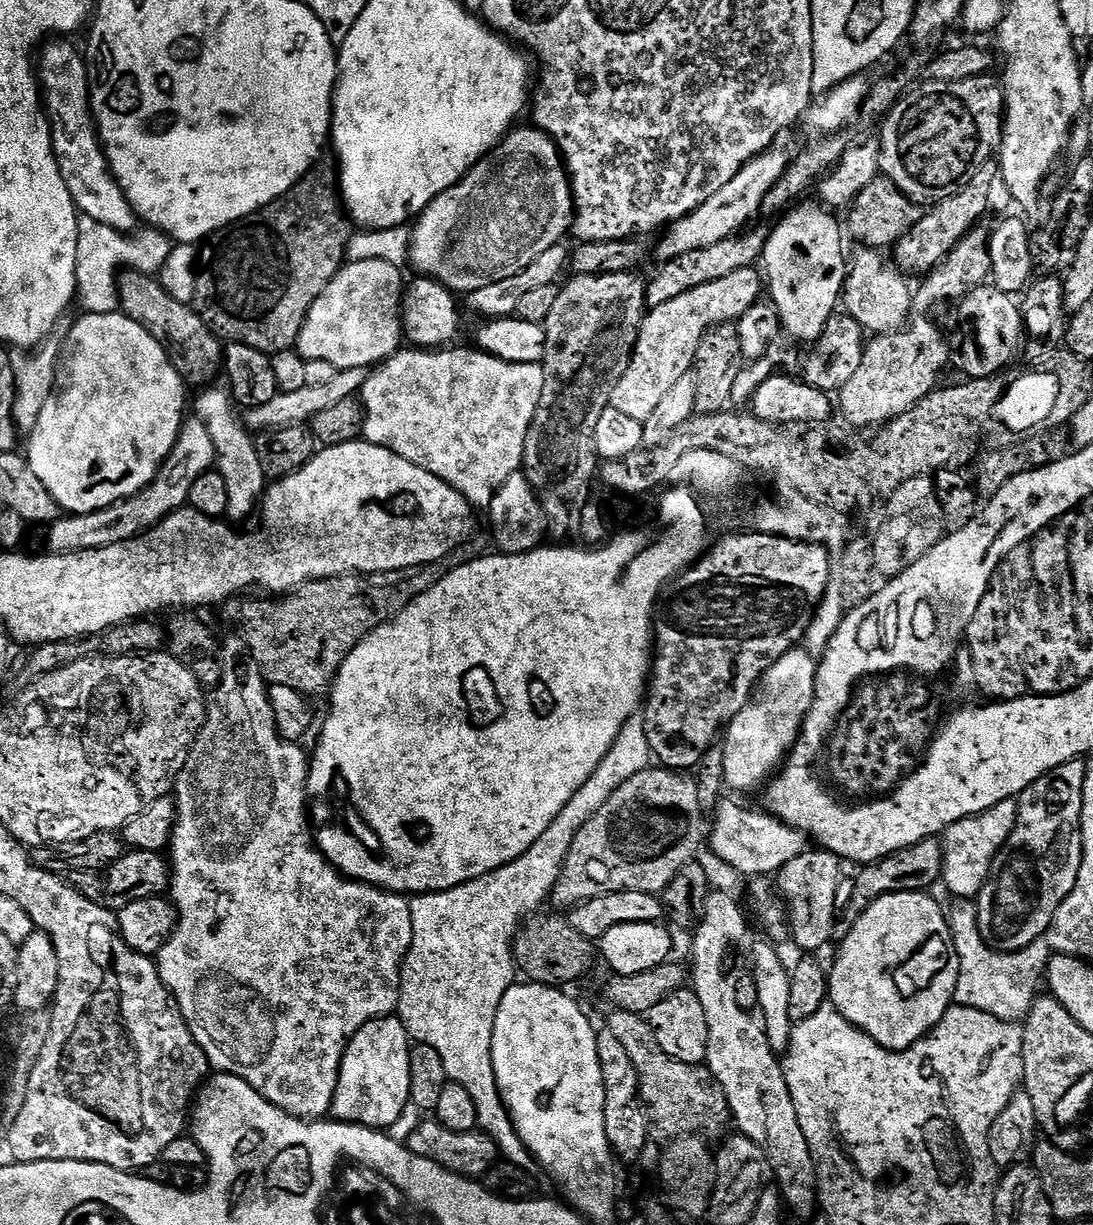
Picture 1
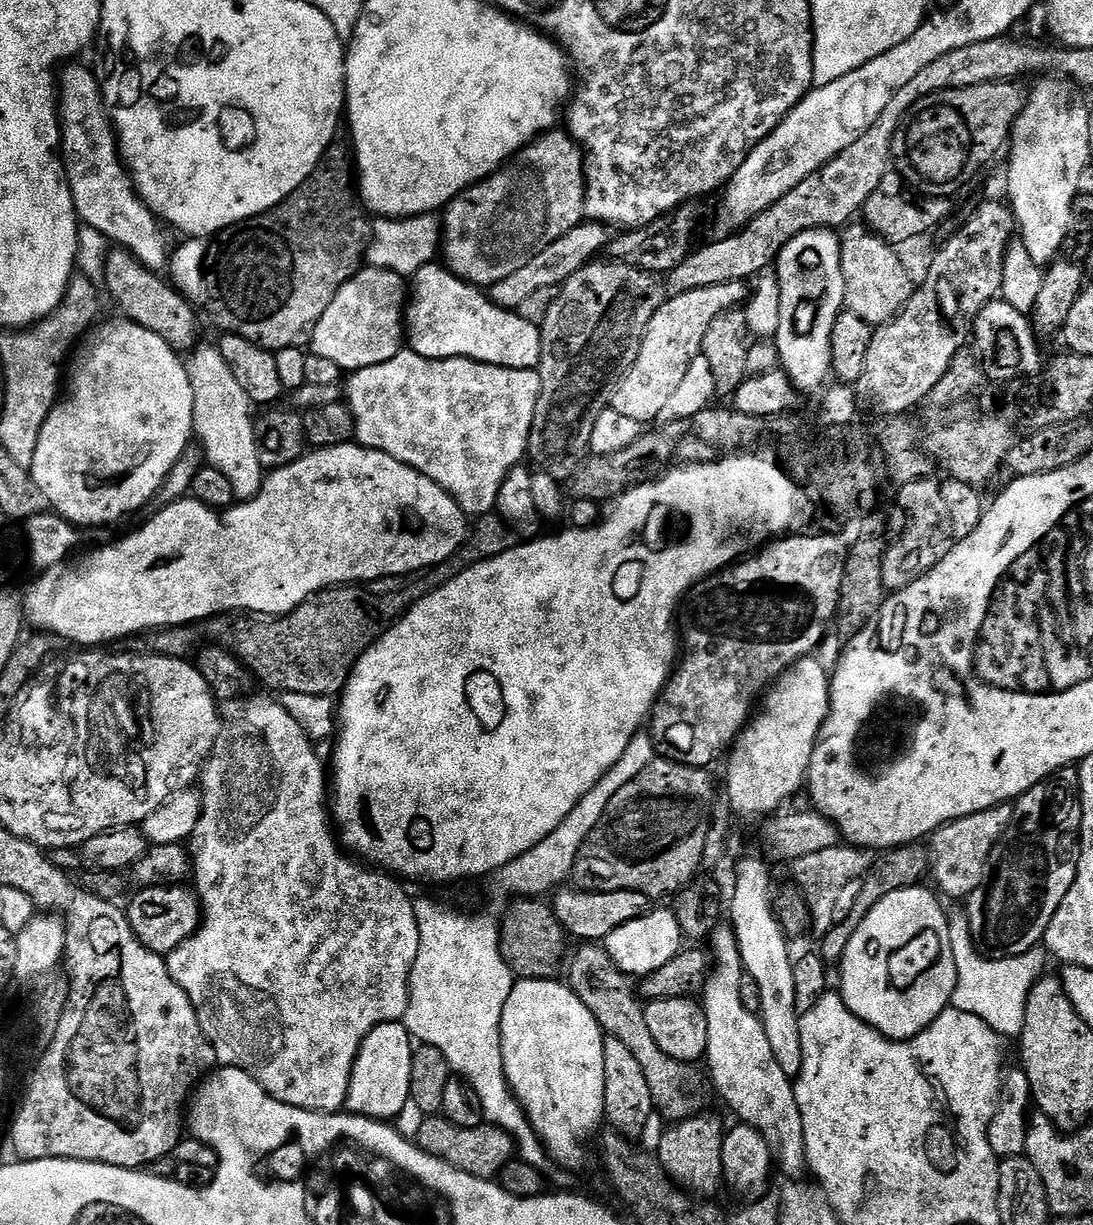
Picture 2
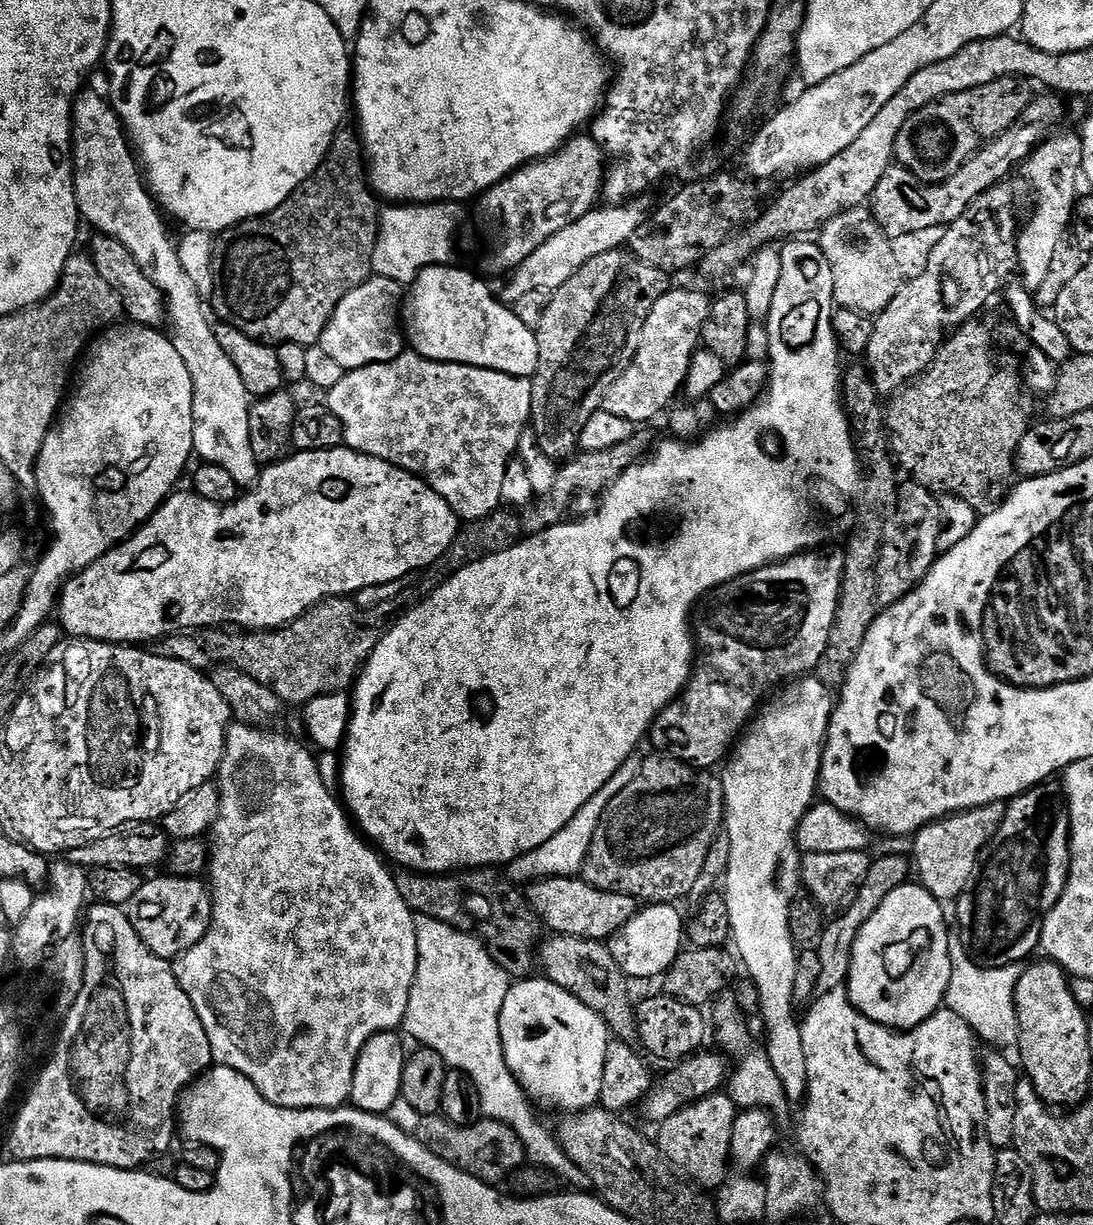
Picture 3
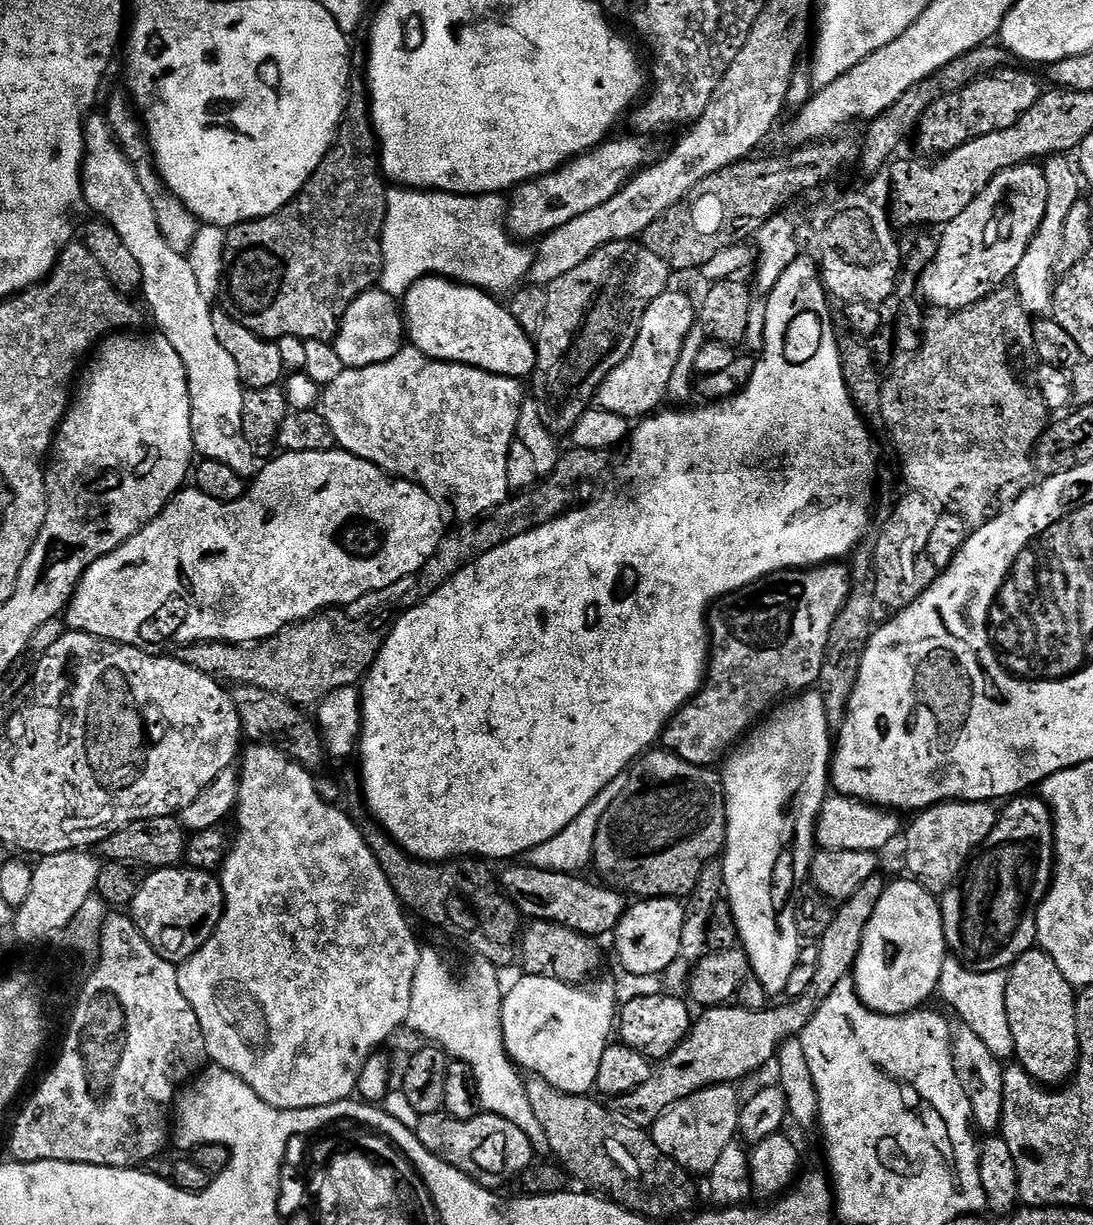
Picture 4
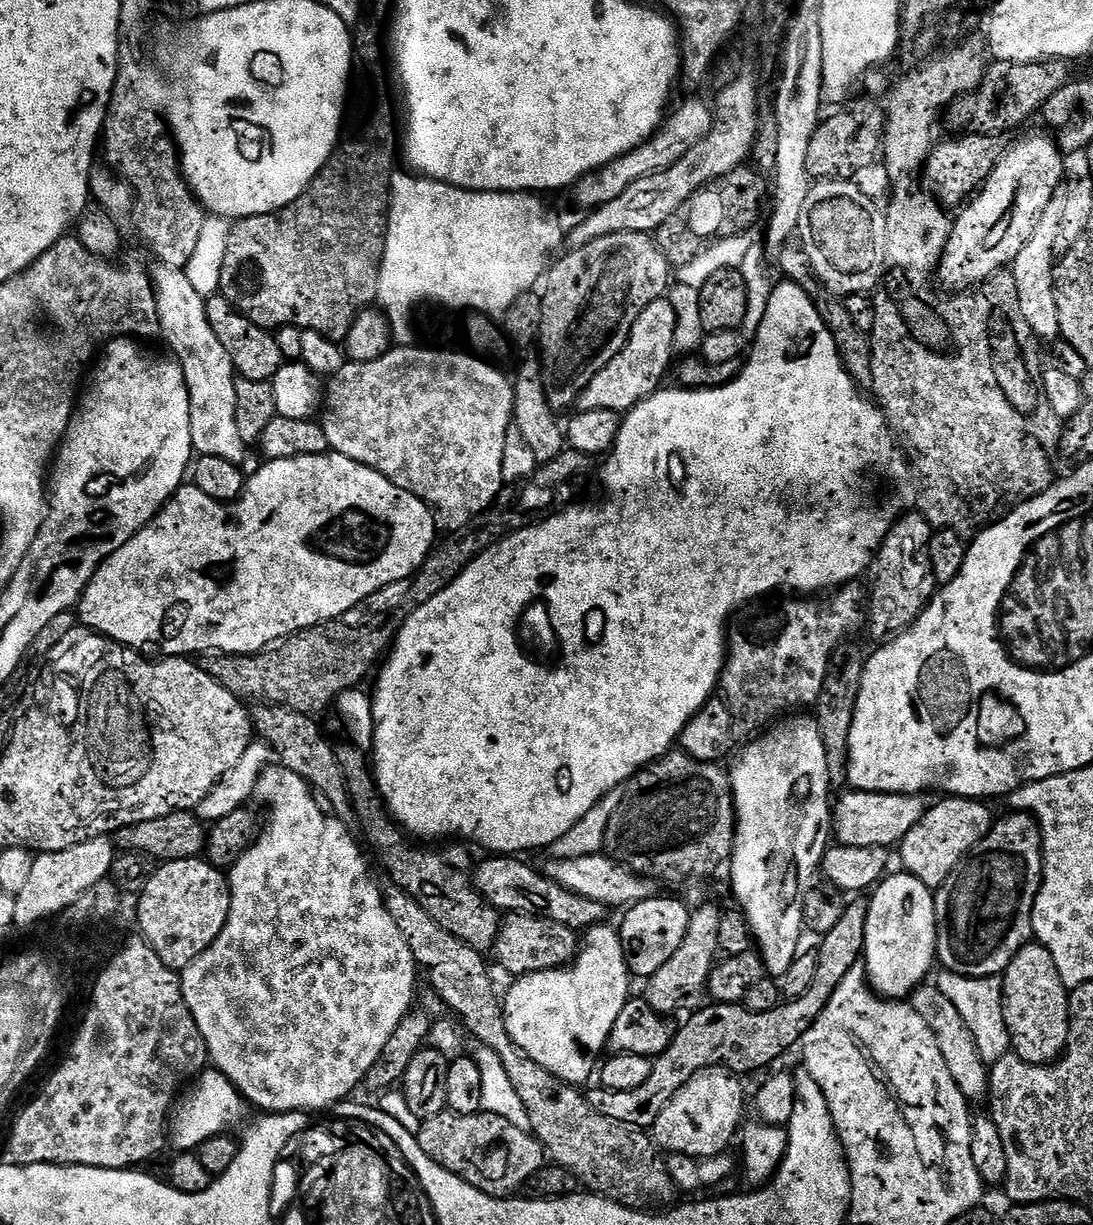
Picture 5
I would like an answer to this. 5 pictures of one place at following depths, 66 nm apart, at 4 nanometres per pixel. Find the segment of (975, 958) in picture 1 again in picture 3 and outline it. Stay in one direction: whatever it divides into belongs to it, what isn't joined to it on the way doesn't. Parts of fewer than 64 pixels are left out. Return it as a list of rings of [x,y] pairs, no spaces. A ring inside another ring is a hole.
[[[957,959],[952,965],[950,986],[944,995],[944,1004],[962,1022],[972,1027],[981,1041],[996,1050],[1008,1050],[1019,1041],[1018,1018],[1016,1017],[1016,983],[1021,969],[1014,964],[1004,968],[981,966],[975,959]]]

